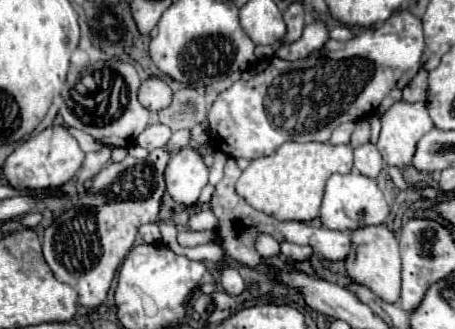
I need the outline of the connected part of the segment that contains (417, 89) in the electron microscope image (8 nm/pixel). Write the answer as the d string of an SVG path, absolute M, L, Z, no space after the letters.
M418 71L418 75L402 89L402 99L406 103L416 103L416 101L426 101L426 71Z

